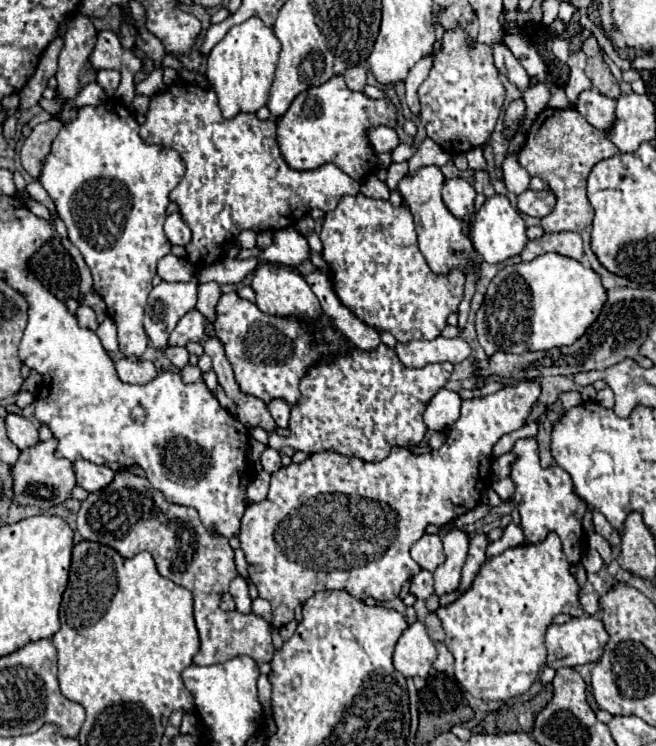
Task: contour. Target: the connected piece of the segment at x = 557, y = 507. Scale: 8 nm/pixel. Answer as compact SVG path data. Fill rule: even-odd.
M534 436L516 440L514 454L518 456L518 460L512 464L512 474L510 474L510 478L516 484L512 500L520 512L520 528L524 532L524 544L538 544L540 540L544 540L548 532L556 532L562 540L562 548L568 562L576 564L584 550L582 516L586 512L586 502L574 494L572 478L558 464L552 464L550 468L540 466L538 442Z

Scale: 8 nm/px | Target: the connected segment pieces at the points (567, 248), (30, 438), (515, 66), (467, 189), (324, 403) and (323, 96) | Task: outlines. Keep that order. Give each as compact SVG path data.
M552 232L552 234L542 234L536 240L528 240L526 248L522 250L522 260L530 262L536 256L542 256L546 252L558 252L562 256L570 256L574 260L580 260L584 250L582 250L582 238L576 232Z
M8 414L6 418L6 430L8 430L8 438L20 448L30 448L34 444L40 442L38 438L38 428L26 420L24 416L18 416L18 414Z
M498 42L492 46L494 50L494 64L496 68L514 84L518 86L522 92L530 86L530 76L526 74L526 70L520 66L520 62L514 58L514 54L506 48L504 42Z
M452 178L444 184L442 188L442 198L448 210L460 218L460 220L470 220L474 212L474 200L476 200L476 190L472 184L468 184L462 178Z
M354 344L348 346L344 352L346 356L326 356L324 360L318 360L308 368L308 372L300 380L300 400L292 406L290 414L290 436L282 437L276 432L269 433L268 446L280 451L284 447L292 447L294 450L312 454L312 452L338 452L344 456L354 456L364 462L380 462L384 460L394 446L410 448L414 444L420 444L426 434L426 424L422 420L422 414L426 410L426 404L430 398L448 382L452 374L452 364L428 364L420 370L406 368L396 352L380 344L378 348L364 352L356 348Z
M334 76L326 84L296 96L288 112L278 120L278 144L286 164L294 170L316 170L330 162L360 182L378 168L378 154L368 140L368 130L374 126L394 128L396 122L396 106L388 98L372 100L364 92L352 92L342 76Z

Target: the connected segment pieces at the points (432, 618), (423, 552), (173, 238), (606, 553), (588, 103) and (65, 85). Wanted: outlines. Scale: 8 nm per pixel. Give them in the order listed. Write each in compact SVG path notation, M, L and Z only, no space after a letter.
M430 612L428 616L426 616L426 620L424 620L424 624L426 626L427 632L430 638L433 641L444 641L445 632L442 628L442 624L440 622L440 618L434 614L434 612Z
M424 534L410 550L412 558L420 564L420 568L434 572L444 562L442 540L438 534Z
M178 212L166 218L166 222L164 222L164 234L166 234L166 238L172 244L182 244L182 246L186 246L190 242L190 238L192 238L190 228L186 226L186 222L182 220L182 216Z
M590 534L590 540L592 540L592 544L594 544L594 548L598 550L598 554L602 556L602 560L604 560L604 564L610 564L610 560L612 560L612 554L610 554L610 544L600 536L600 534Z
M584 90L578 96L576 110L602 132L608 132L608 128L612 128L612 120L616 118L616 102L594 90Z
M84 14L72 18L64 36L64 48L58 58L58 72L56 72L58 98L72 100L88 82L96 80L96 72L88 62L94 44L96 44L96 30L92 22L84 18Z

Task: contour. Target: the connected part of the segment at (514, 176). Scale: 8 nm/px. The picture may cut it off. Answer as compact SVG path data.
M516 154L506 156L506 160L502 164L502 170L504 170L504 184L506 184L508 192L518 195L529 189L530 174L518 164Z

